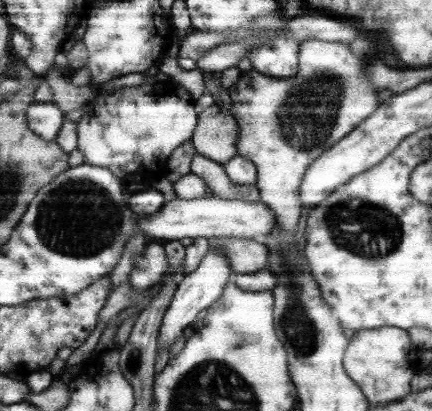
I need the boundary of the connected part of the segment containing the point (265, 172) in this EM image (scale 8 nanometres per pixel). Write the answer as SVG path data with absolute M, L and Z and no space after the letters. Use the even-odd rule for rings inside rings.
M311 39L301 43L298 69L293 77L268 77L255 69L246 70L240 72L239 80L228 91L231 109L227 111L238 121L235 154L249 159L256 166L255 185L260 192L260 201L272 210L283 232L295 234L289 230L295 230L301 221L303 204L299 198L299 191L306 170L314 160L321 157L343 137L347 137L375 112L380 105L379 90L371 86L361 60L348 44Z

